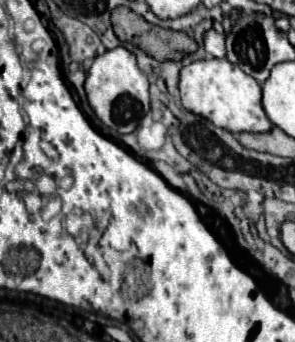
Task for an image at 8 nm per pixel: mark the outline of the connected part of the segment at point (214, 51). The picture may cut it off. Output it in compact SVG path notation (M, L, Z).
M209 29L203 35L205 35L205 39L203 39L205 51L213 57L225 57L225 37L219 35L215 29Z

